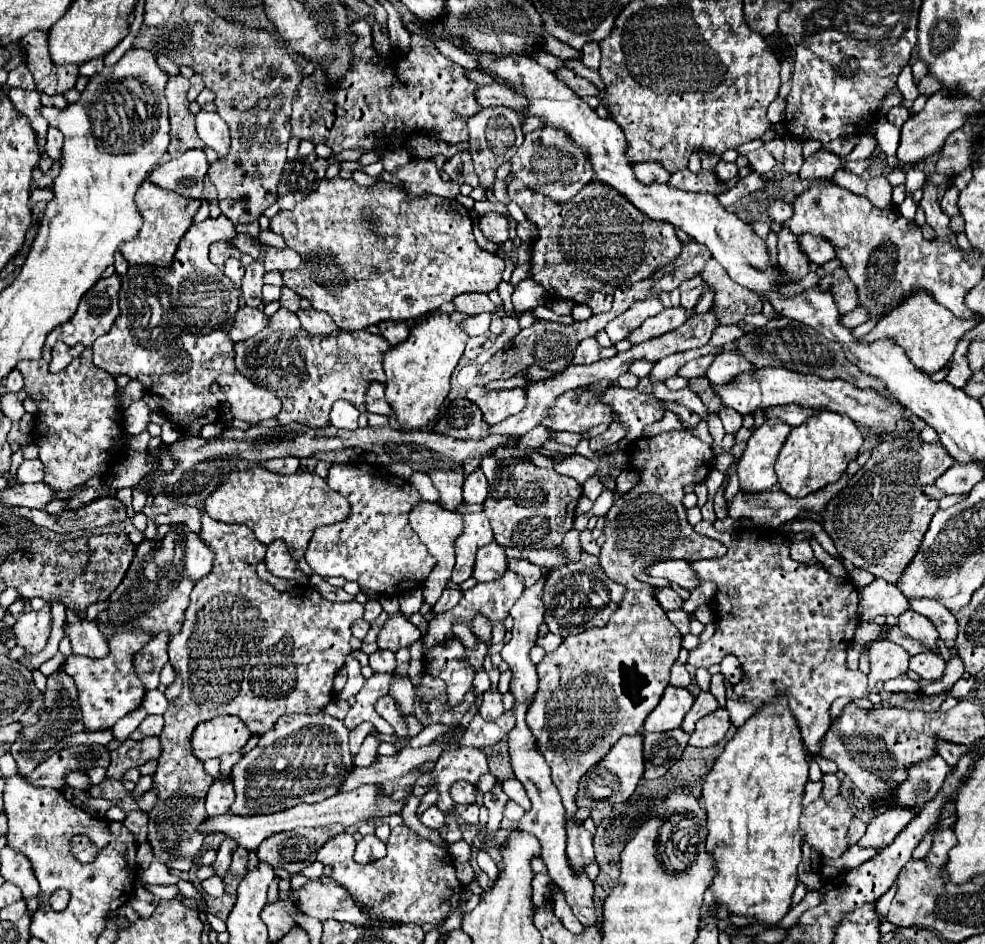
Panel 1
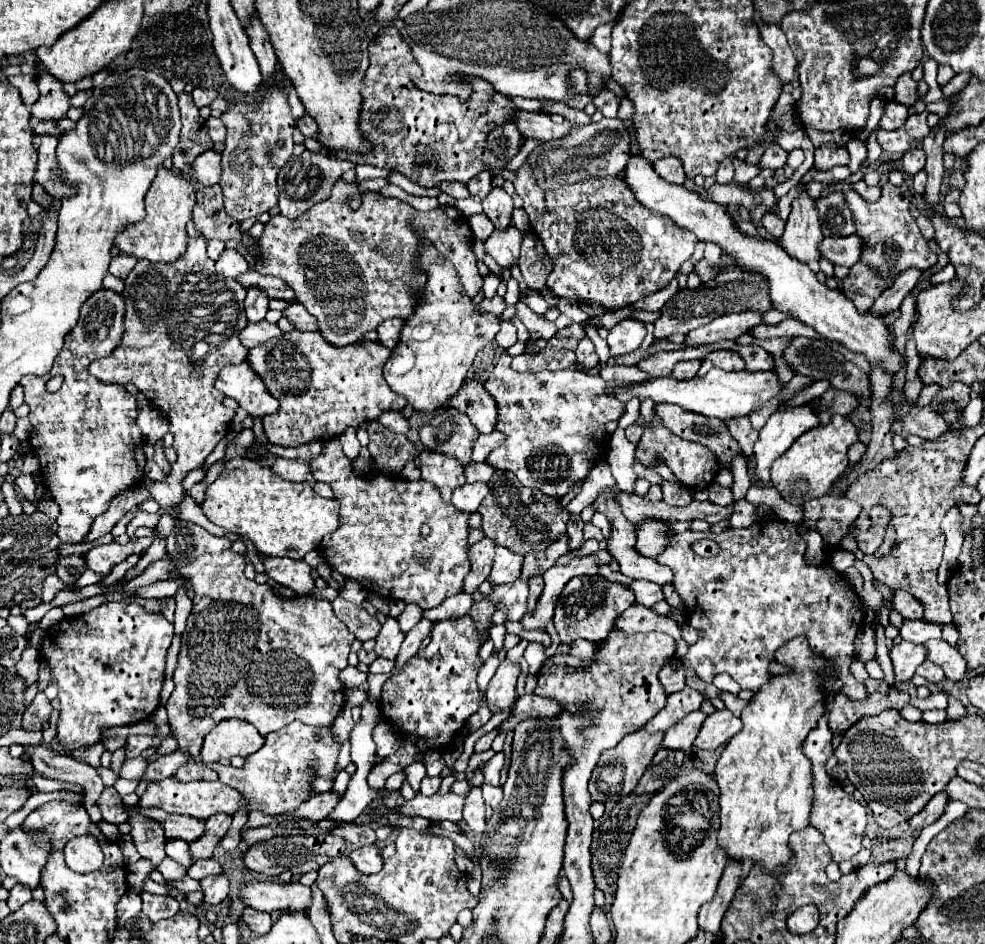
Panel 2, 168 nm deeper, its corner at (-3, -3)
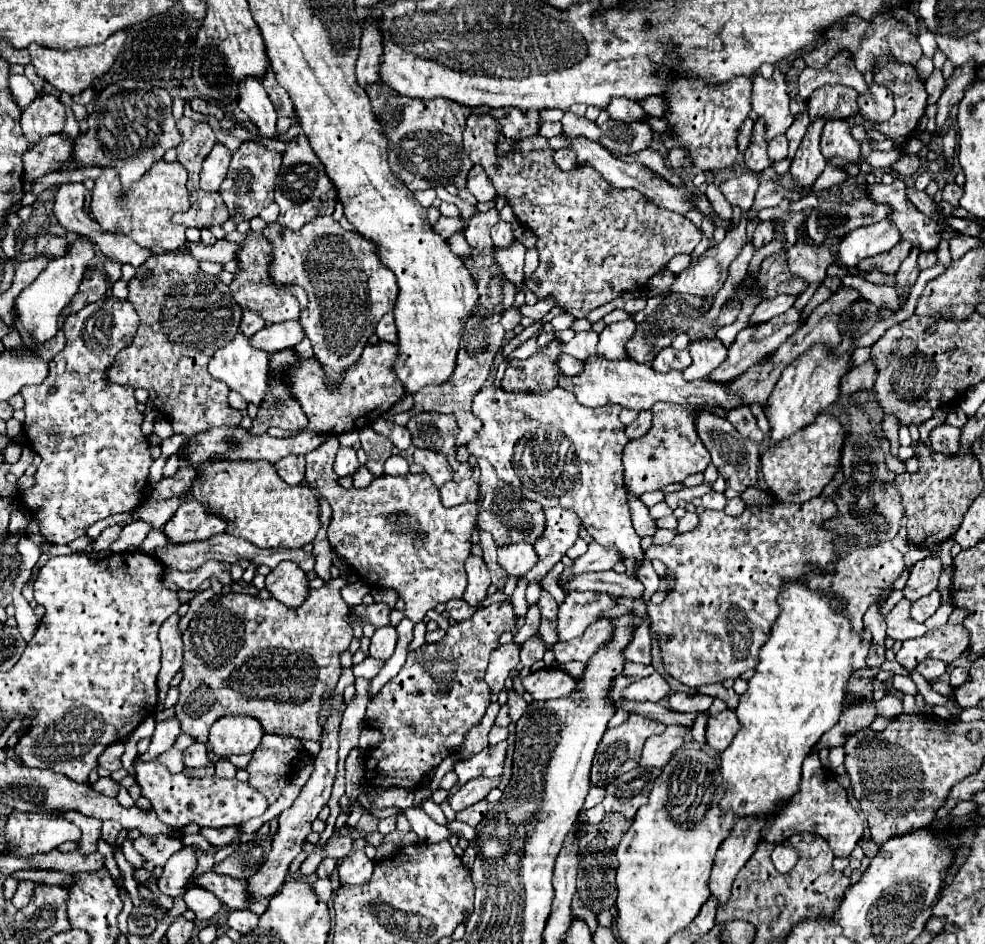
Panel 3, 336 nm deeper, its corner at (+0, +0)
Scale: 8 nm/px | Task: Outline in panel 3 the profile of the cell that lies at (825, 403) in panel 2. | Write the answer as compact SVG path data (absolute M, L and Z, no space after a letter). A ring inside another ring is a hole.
M864 362L858 368L852 368L842 380L840 380L840 396L850 396L858 390L872 390L874 386L874 374L876 368L872 362Z

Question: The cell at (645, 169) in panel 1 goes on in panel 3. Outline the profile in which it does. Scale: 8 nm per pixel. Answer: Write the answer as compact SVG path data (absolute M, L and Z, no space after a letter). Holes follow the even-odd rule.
M672 148L668 152L668 168L682 168L684 162L686 162L686 152L680 150L680 148Z

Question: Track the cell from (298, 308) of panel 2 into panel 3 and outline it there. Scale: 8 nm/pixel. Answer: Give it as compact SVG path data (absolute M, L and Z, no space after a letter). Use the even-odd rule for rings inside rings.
M248 232L246 240L242 242L242 250L238 252L238 260L240 260L240 272L234 274L234 280L230 284L236 302L242 308L250 308L256 314L260 314L266 322L286 322L286 320L298 320L300 308L298 308L298 300L280 290L266 274L268 274L268 254L270 254L270 244L262 238L260 232Z

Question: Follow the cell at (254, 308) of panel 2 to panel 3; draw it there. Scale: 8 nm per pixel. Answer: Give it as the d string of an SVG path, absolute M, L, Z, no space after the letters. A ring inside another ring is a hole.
M244 310L244 318L242 318L242 324L240 324L240 330L248 336L252 336L254 332L258 332L260 328L264 328L266 322L260 318L260 314L254 314L252 310Z

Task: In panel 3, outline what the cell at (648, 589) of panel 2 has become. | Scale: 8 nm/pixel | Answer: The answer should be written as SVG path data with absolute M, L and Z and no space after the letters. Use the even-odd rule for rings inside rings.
M614 570L610 572L596 572L596 574L582 574L574 576L570 582L566 582L566 592L570 590L598 590L598 592L608 592L616 598L642 598L644 594L644 584L628 574L616 574Z

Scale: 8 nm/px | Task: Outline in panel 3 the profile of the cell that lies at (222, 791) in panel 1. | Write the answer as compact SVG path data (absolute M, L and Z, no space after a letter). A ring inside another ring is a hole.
M182 846L182 850L178 850L178 854L170 856L170 860L164 866L162 876L158 878L160 892L164 892L170 898L184 892L184 886L188 884L190 876L196 870L198 852L200 852L198 846Z

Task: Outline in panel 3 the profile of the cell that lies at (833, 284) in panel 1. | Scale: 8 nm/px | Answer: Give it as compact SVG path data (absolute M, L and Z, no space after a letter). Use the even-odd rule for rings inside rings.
M898 242L892 250L888 252L882 252L878 256L870 256L870 258L864 258L862 262L858 262L858 272L860 274L866 274L866 272L882 272L884 276L894 276L898 272L898 266L902 264L902 260L908 256L910 252L910 242Z

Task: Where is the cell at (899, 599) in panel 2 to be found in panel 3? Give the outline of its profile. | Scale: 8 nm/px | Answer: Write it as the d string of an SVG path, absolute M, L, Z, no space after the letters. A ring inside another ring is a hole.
M934 590L934 592L930 592L928 596L914 600L910 614L912 614L912 618L914 618L916 622L924 622L926 618L930 618L930 616L938 610L938 606L940 606L940 592Z

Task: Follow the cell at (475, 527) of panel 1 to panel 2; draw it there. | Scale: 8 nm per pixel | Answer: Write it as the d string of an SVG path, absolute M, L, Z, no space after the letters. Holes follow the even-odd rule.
M489 539L479 541L477 545L469 547L469 561L471 561L471 571L465 577L465 593L475 593L479 585L489 577L491 567L493 567L493 557L495 557L495 543Z

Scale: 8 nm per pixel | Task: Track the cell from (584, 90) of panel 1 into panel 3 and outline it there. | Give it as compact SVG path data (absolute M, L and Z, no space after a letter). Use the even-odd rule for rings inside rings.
M612 98L610 104L606 106L606 112L610 114L610 118L622 122L634 122L646 116L646 112L636 102L630 102L628 98Z

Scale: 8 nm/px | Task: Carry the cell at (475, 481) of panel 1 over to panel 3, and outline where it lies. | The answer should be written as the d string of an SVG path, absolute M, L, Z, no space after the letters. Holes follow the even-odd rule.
M476 476L468 478L468 480L452 480L446 482L440 488L440 500L446 508L452 506L460 506L464 502L478 502L478 480Z

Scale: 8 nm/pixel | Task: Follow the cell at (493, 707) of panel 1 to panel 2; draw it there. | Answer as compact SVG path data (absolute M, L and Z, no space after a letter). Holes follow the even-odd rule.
M501 661L501 665L497 667L493 679L487 685L487 703L491 707L497 709L507 709L513 705L515 701L515 683L517 677L521 673L519 663L511 663L511 661Z

